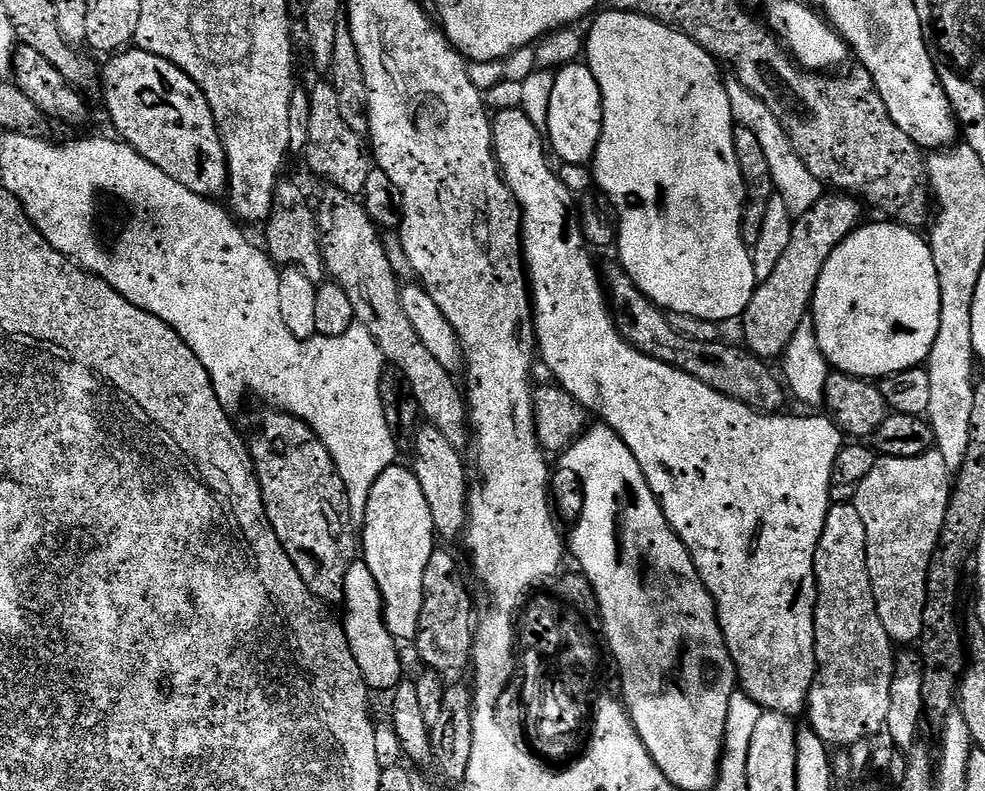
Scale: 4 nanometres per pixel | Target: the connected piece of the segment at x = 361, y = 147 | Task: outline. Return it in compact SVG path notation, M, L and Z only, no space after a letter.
M331 82L311 85L312 105L310 106L309 143L302 153L308 159L308 168L316 176L321 176L331 187L341 188L346 194L359 197L366 186L370 169L370 156L361 133L350 130L338 110L338 94L334 94Z

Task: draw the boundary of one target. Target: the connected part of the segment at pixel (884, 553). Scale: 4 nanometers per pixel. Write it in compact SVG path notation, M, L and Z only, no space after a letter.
M933 450L918 458L877 459L874 470L856 491L854 503L866 526L866 566L878 618L897 645L915 645L922 634L930 558L940 541L953 483L946 458Z

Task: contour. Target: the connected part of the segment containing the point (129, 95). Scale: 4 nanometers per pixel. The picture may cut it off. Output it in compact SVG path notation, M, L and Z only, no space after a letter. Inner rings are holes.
M129 47L109 60L112 61L105 66L104 76L102 72L102 88L104 84L104 104L116 127L115 135L123 143L131 144L146 162L154 162L162 174L170 174L174 182L182 182L186 190L209 198L223 197L228 190L228 159L206 94L202 94L199 86L181 68L174 66L174 62L143 52L141 48Z

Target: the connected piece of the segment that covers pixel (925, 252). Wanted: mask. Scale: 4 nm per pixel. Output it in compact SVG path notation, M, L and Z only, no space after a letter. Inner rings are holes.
M883 222L884 224L868 224L851 232L842 243L836 247L834 254L826 262L822 274L818 278L816 293L812 296L810 319L812 325L816 327L816 337L818 346L822 354L828 359L829 365L835 371L844 372L846 375L852 375L863 378L876 378L882 376L889 378L897 373L907 371L908 368L915 368L923 365L927 361L930 350L934 346L934 338L938 338L938 322L940 321L940 287L938 286L938 270L934 266L932 257L932 246L927 239L920 237L919 231L905 228L903 224L895 222Z

